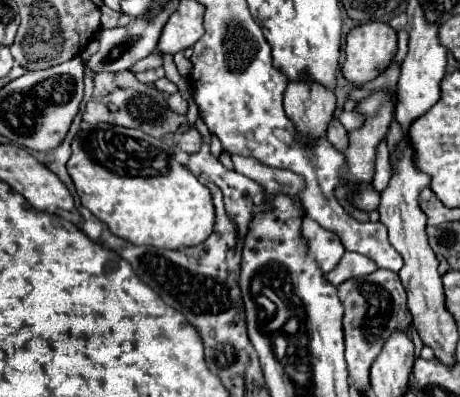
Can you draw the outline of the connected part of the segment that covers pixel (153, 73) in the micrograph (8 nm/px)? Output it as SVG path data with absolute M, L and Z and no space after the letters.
M158 67L158 69L142 71L142 73L134 73L134 77L136 77L140 83L154 83L154 81L158 81L158 79L164 77L164 69Z

